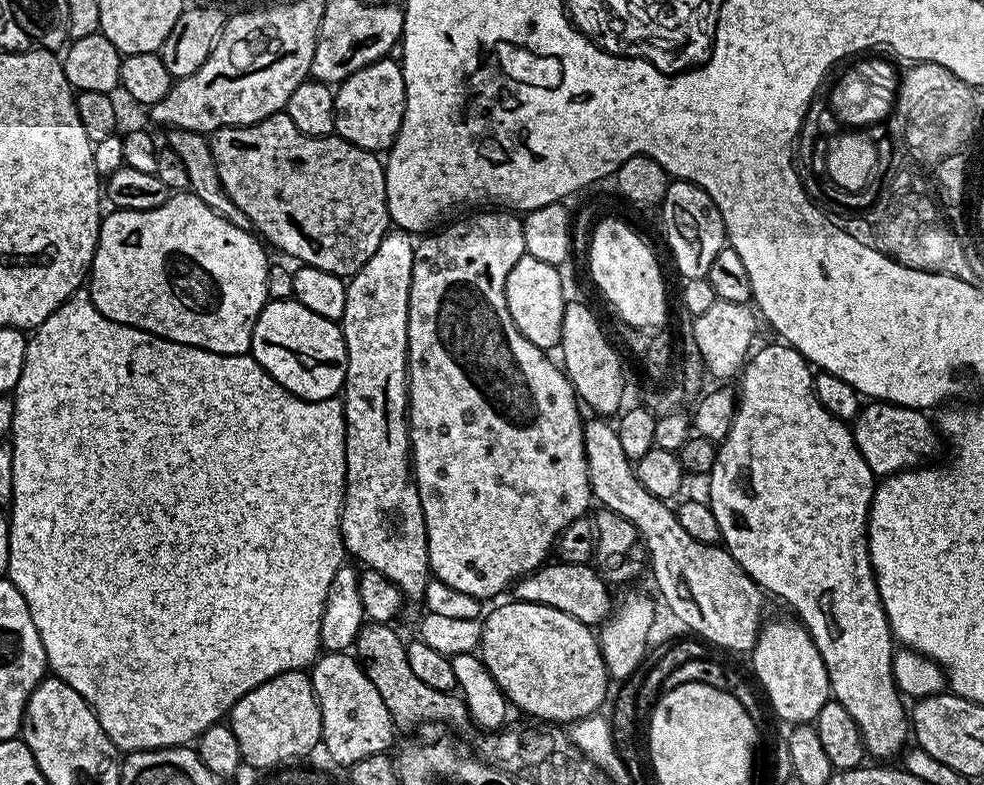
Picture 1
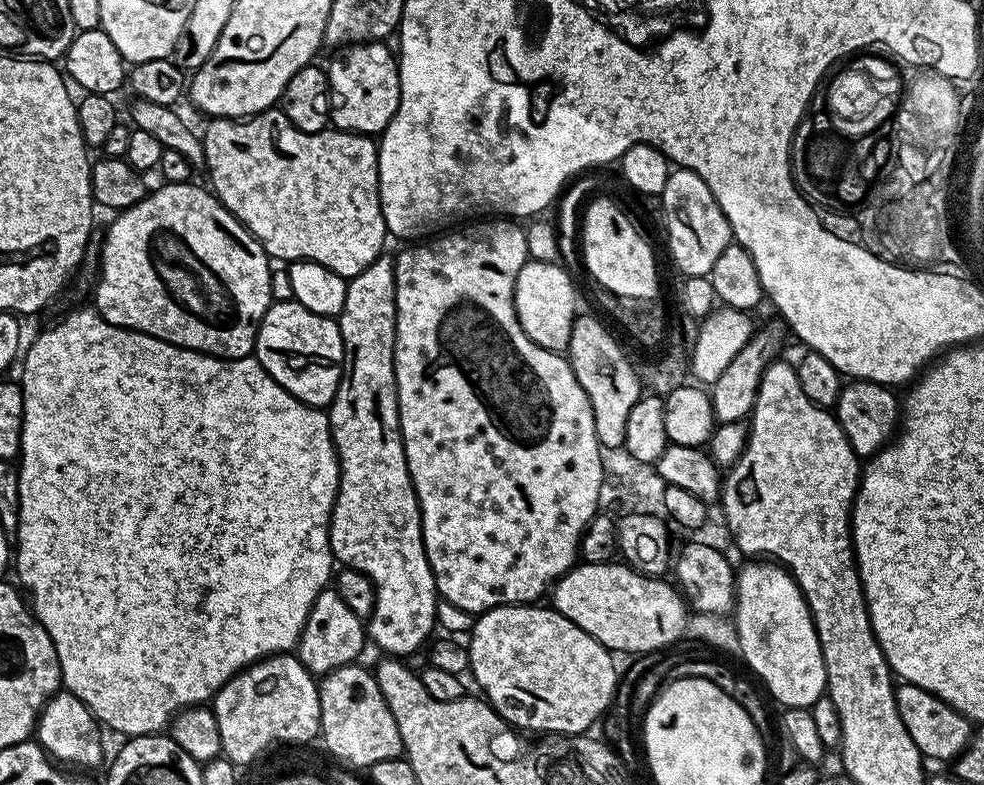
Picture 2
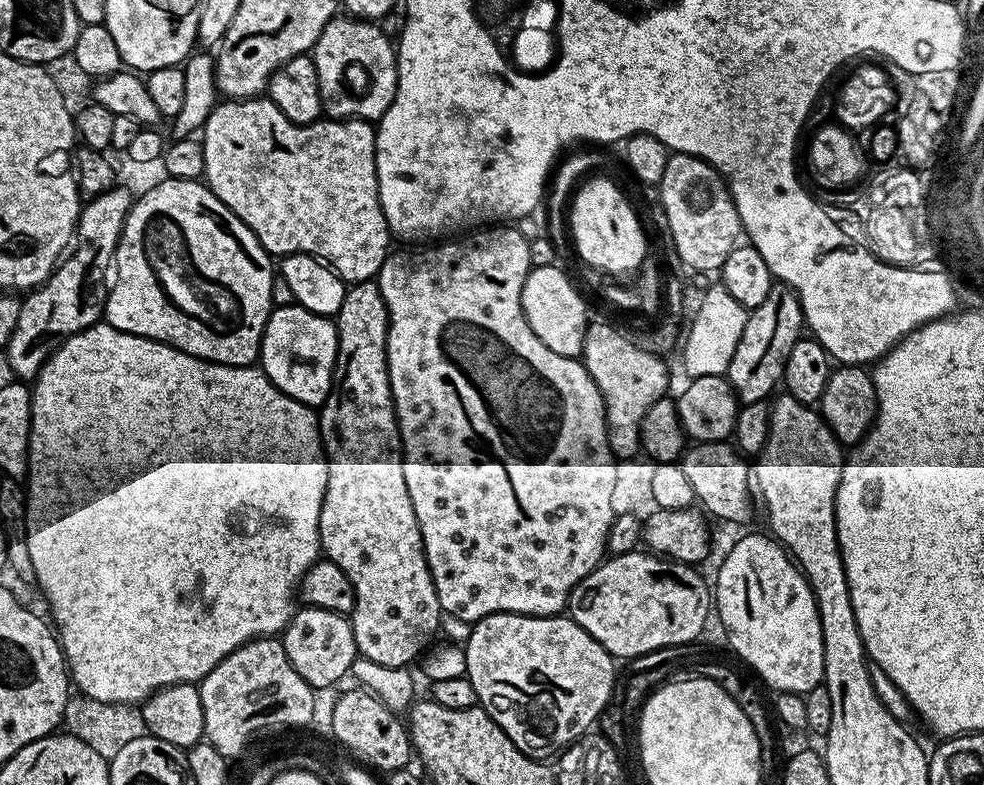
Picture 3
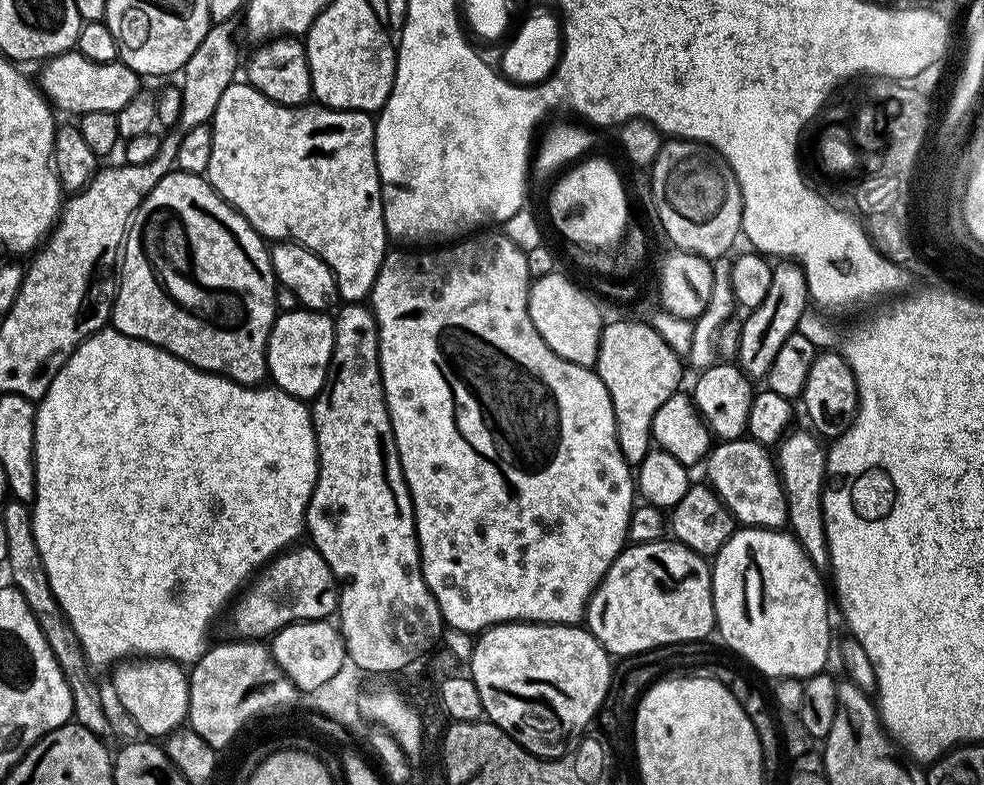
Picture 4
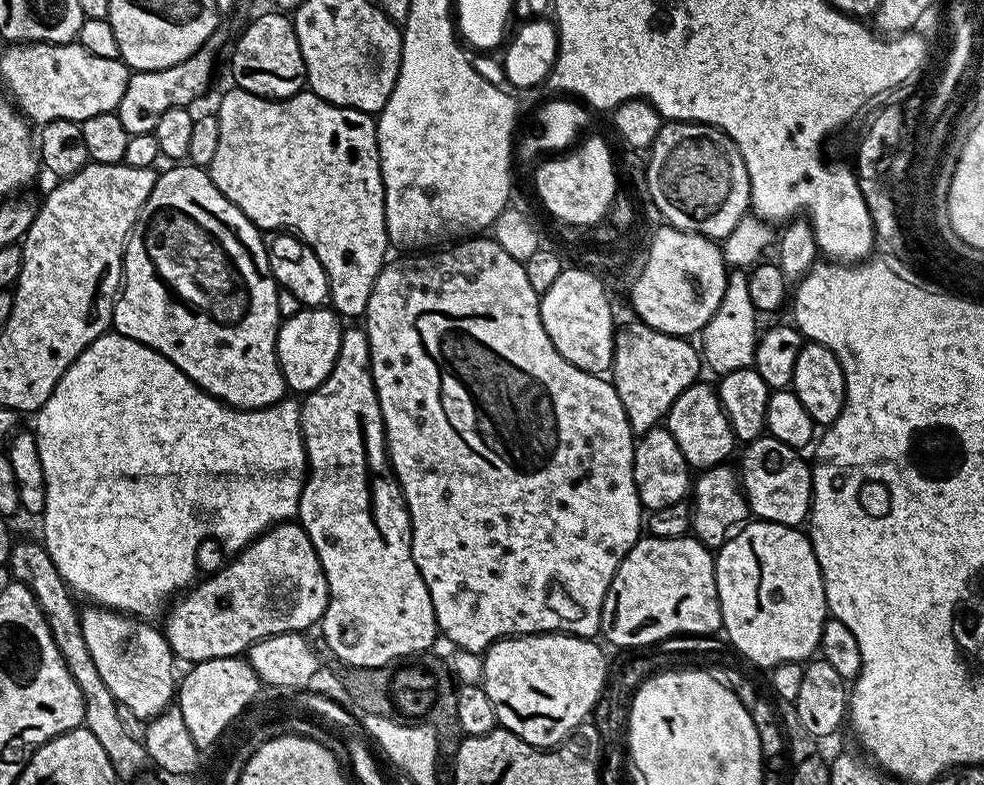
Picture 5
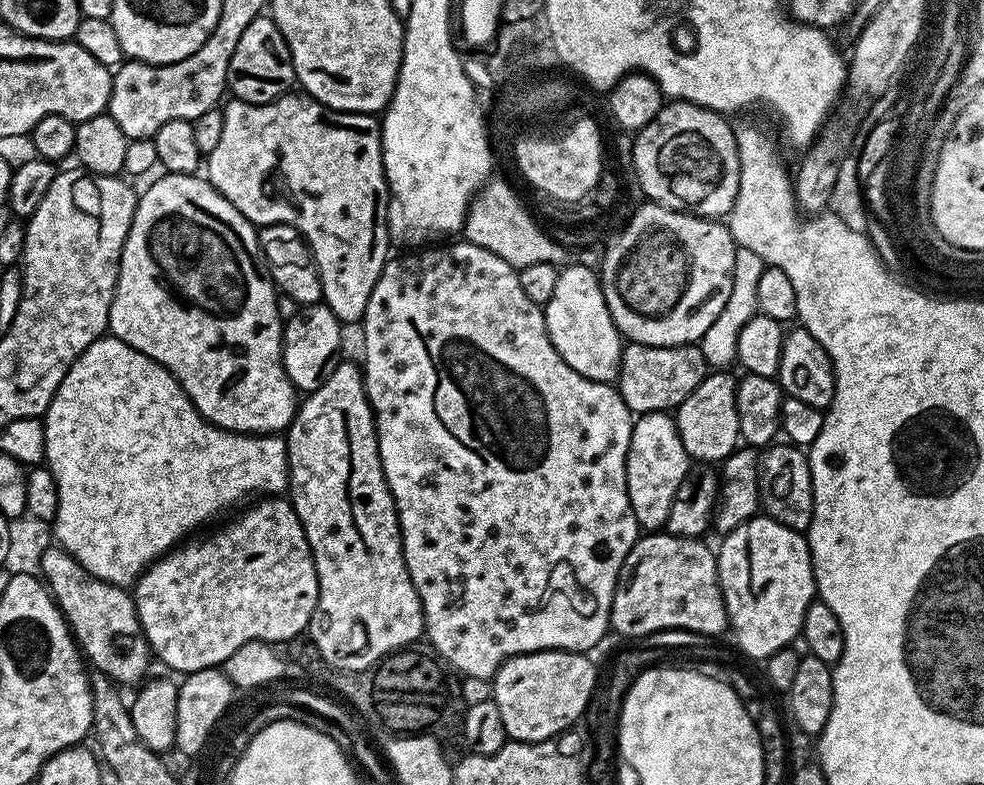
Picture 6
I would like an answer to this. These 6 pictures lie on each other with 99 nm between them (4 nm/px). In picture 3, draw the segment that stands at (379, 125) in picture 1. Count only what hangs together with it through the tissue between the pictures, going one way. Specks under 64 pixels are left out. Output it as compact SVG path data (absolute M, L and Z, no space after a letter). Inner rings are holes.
M337 14L322 30L312 47L311 57L318 70L320 103L332 118L379 121L394 102L398 82L398 52L379 23Z

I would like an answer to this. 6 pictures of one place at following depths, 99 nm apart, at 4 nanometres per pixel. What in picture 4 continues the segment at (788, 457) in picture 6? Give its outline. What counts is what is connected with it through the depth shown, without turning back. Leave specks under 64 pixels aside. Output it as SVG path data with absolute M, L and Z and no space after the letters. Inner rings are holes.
M751 438L738 440L720 440L708 453L702 465L708 487L715 490L721 502L728 507L737 525L749 528L783 529L788 523L788 496L784 493L784 484L780 480L780 469L767 447Z

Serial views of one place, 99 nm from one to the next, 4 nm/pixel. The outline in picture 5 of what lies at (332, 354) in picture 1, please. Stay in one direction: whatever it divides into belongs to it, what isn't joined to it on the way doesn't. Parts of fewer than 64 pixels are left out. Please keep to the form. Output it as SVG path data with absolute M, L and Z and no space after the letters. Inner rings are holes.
M328 306L301 307L294 318L281 323L276 333L276 361L291 391L293 388L299 394L313 392L328 377L338 358L341 331L341 317Z

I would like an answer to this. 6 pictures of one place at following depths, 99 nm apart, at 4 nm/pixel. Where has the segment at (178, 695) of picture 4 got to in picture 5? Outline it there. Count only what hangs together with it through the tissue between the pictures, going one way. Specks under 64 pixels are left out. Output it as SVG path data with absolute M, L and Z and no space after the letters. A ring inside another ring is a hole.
M99 606L81 607L80 625L102 682L106 682L110 694L114 694L117 704L125 713L133 712L140 722L147 722L173 703L178 692L178 672L176 676L172 669L172 647L159 627Z

